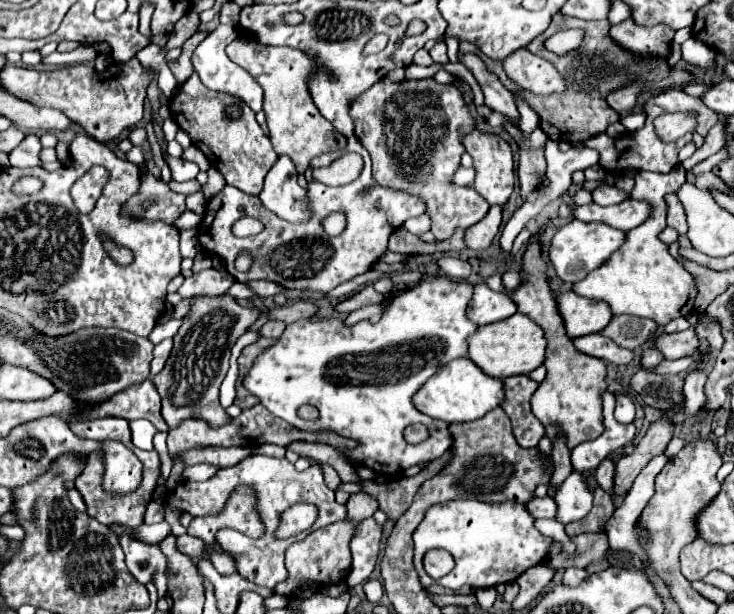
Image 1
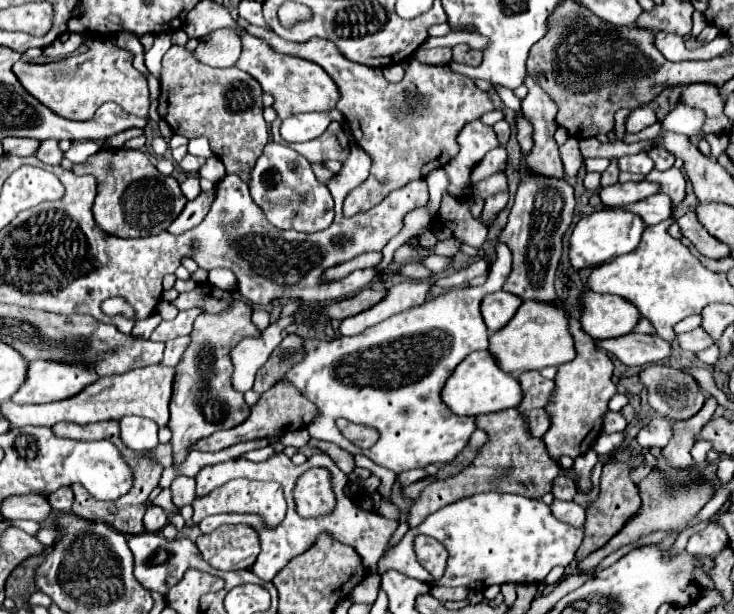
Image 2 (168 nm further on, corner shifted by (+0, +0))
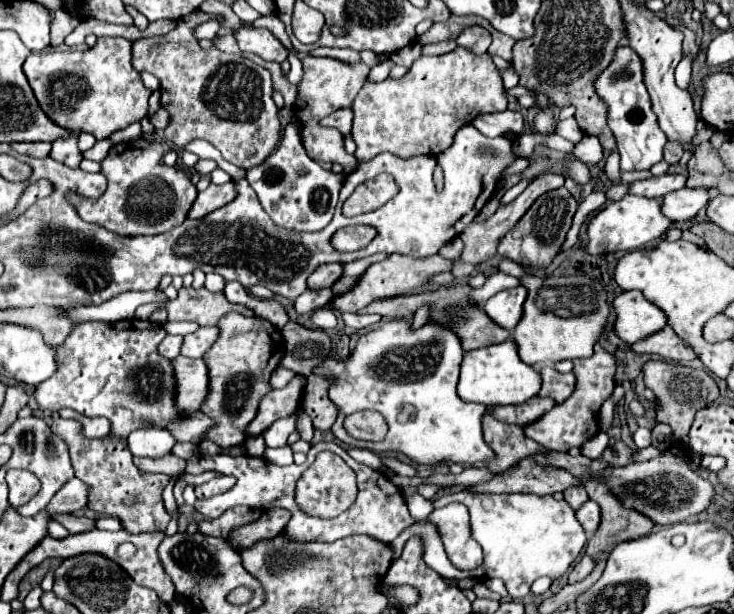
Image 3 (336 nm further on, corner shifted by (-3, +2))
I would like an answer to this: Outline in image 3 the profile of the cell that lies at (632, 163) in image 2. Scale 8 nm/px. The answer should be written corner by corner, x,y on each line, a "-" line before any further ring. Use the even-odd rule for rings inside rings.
619,46
613,62
595,78
595,92
607,104
607,126
617,140
617,152
621,156
622,171
649,170
663,160
663,148
667,136
659,128
657,116
651,108
649,92
643,84
643,62
631,46

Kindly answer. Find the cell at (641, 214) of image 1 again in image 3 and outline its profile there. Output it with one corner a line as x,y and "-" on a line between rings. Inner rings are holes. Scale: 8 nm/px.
681,188
663,196
663,212
675,222
687,222
711,200
709,188

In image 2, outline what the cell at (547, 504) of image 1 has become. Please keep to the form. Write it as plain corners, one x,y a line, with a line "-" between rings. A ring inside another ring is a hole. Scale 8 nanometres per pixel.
554,500
550,504
550,510
552,510
552,516
558,518
560,522
566,522
566,524
572,524
576,528
582,528
584,524
584,518
586,518
586,512
580,504
576,502
564,502
564,500

